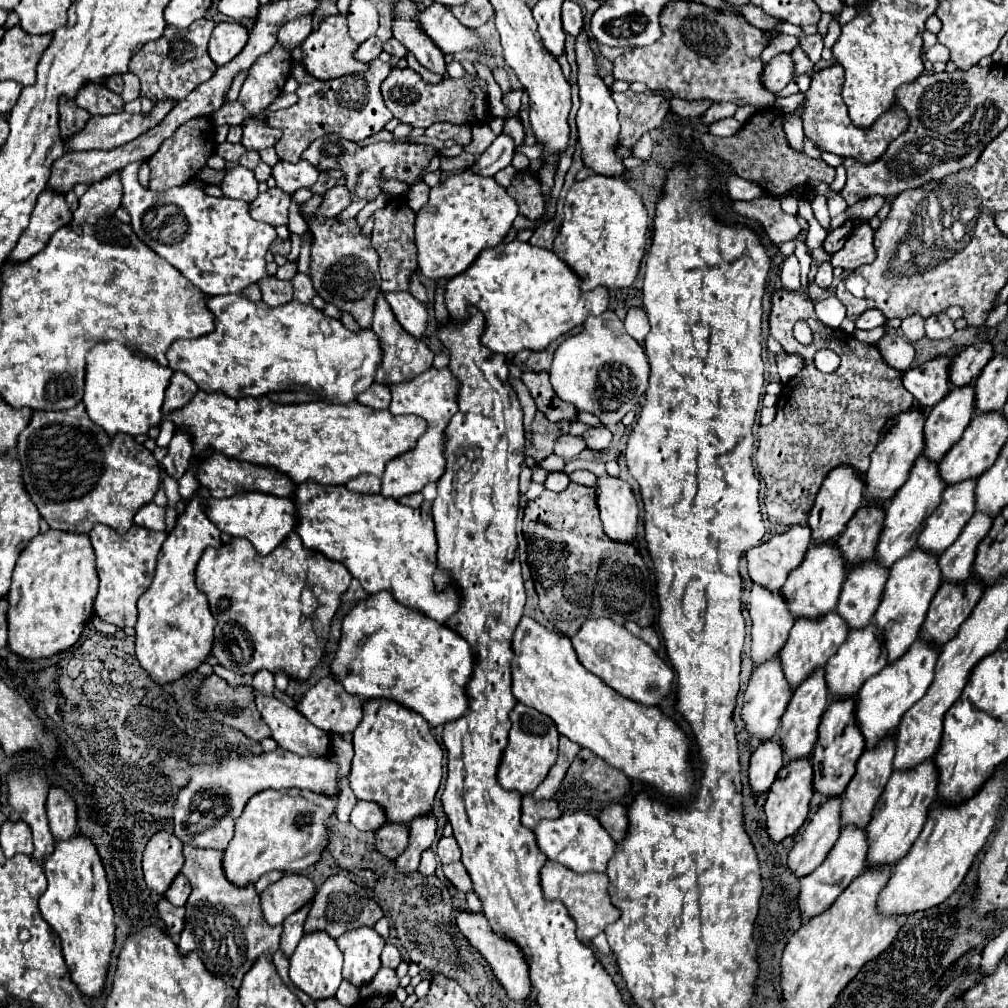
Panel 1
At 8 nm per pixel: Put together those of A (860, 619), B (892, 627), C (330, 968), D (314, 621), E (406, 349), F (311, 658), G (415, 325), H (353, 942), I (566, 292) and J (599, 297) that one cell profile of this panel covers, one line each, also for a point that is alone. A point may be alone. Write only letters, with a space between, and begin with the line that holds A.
A
B
C
D F
E
G
H
I J

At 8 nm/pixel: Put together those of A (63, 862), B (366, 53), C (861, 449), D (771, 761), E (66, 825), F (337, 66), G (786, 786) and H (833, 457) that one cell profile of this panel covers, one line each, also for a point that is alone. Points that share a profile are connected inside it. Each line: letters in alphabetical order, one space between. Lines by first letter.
A
B
C H
D
E
F
G

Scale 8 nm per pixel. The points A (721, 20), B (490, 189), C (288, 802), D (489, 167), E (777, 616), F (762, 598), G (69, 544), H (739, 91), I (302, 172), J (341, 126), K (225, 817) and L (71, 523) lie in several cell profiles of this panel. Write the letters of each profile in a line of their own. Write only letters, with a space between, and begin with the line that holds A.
A H
B
C
D
E F
G
I
J
K
L

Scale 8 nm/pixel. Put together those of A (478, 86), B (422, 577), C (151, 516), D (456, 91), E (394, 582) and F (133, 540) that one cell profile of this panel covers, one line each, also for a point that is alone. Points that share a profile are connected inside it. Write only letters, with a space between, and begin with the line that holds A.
A D
B E
C
F

